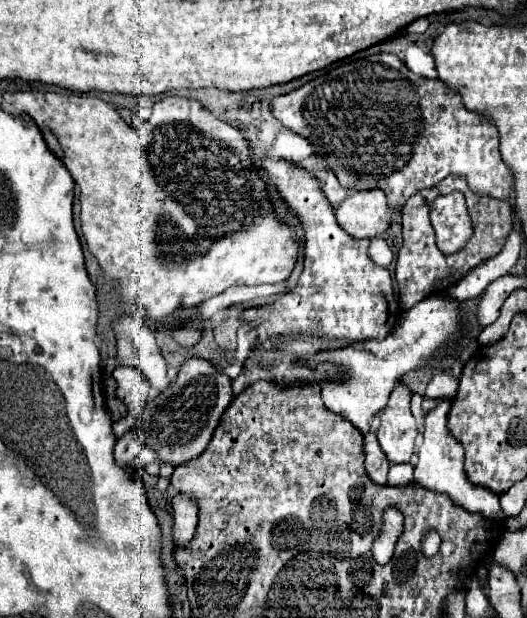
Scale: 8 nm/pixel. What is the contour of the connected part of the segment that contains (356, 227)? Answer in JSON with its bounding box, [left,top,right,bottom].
[335,190,391,238]

